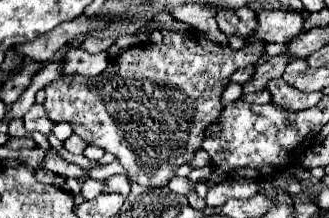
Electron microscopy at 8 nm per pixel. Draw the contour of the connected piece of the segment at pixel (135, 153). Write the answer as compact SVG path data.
M164 29L162 33L166 33L162 43L138 43L130 47L124 55L110 59L106 71L96 77L63 77L44 89L44 109L50 121L70 123L80 139L112 153L124 165L130 181L144 187L166 187L176 169L194 159L194 153L202 145L204 129L222 113L222 91L228 87L230 75L238 67L256 65L266 47L266 43L248 43L244 49L232 51L212 39L186 37L176 29Z

